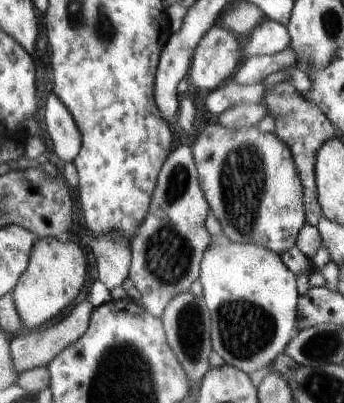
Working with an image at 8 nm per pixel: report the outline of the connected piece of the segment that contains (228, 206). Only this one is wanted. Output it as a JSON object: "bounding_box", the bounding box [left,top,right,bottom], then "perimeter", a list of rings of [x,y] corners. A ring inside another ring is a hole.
{"bounding_box":[190,120,307,254],"perimeter":[[[212,120],[190,148],[206,203],[230,242],[252,243],[276,254],[282,254],[296,244],[300,229],[307,223],[303,186],[290,149],[276,133],[263,133],[257,126],[233,131]]]}

